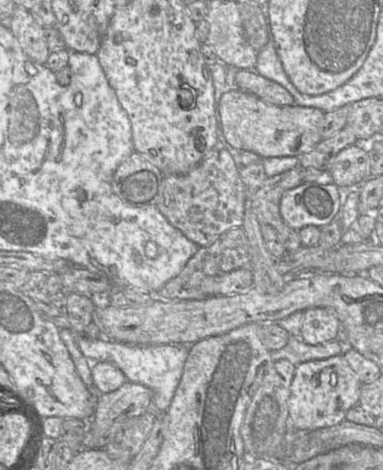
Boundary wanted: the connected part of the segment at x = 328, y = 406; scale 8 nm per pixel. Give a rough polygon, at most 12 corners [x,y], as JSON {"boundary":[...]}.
{"boundary":[[342,354],[297,364],[290,428],[339,424],[362,385]]}

